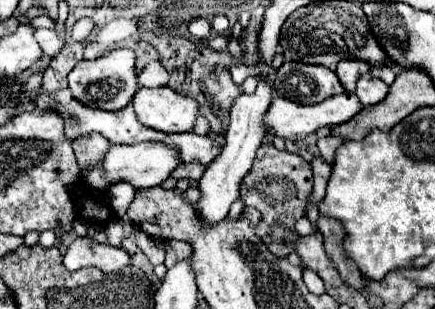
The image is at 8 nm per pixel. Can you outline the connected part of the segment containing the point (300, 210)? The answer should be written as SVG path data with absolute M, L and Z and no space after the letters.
M262 145L258 149L256 161L242 181L240 199L262 213L258 231L262 231L264 245L270 248L276 257L287 257L295 248L287 243L275 244L274 241L270 241L270 225L286 225L286 229L294 229L294 223L306 215L310 193L312 193L312 169L300 155L278 151L272 145Z

